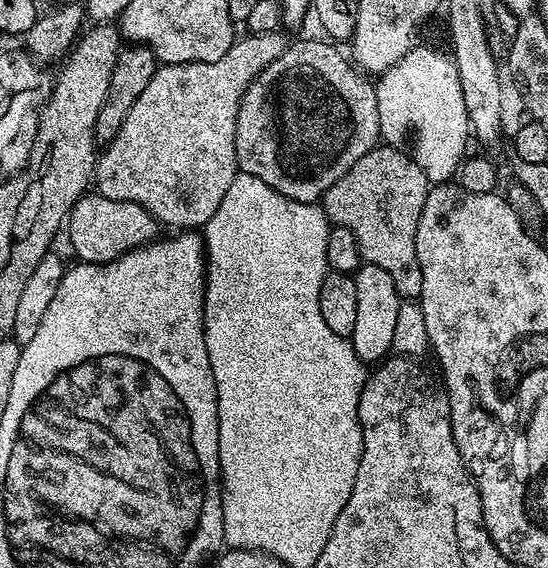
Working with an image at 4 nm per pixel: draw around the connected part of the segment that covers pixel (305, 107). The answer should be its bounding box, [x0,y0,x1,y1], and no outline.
[235,40,381,204]

